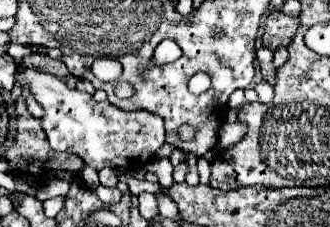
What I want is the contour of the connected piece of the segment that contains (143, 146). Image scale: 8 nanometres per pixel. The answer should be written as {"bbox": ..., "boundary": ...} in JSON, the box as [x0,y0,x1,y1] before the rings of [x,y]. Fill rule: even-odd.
{"bbox":[16,68,164,170],"boundary":[[[32,68],[16,74],[16,82],[30,86],[30,92],[44,108],[42,128],[48,136],[50,146],[58,152],[80,156],[84,164],[92,166],[94,170],[102,170],[106,166],[118,170],[138,168],[150,162],[156,150],[164,144],[164,120],[158,114],[152,114],[148,110],[124,112],[118,106],[112,106],[108,100],[96,102],[86,92],[70,90],[60,78]]]}

